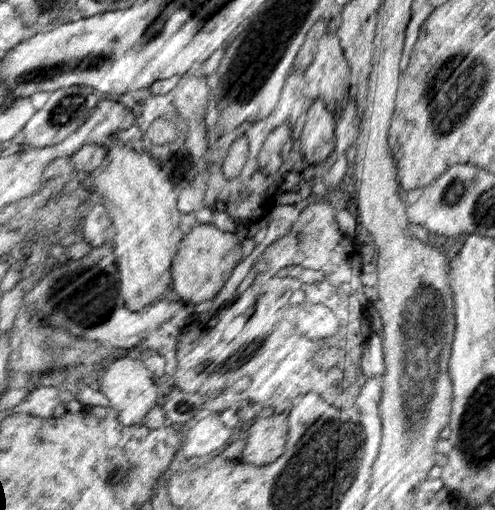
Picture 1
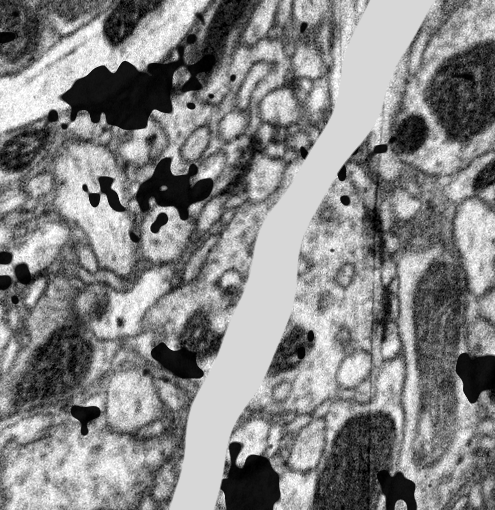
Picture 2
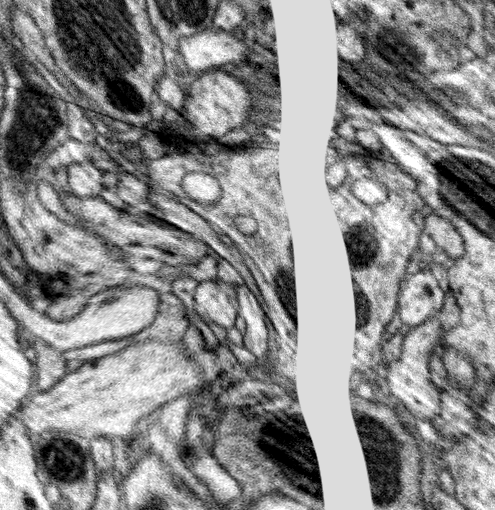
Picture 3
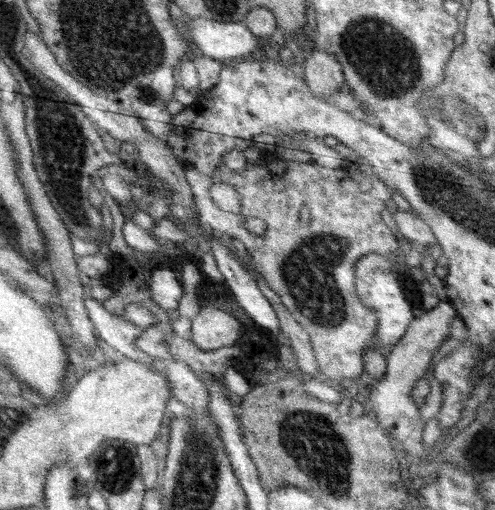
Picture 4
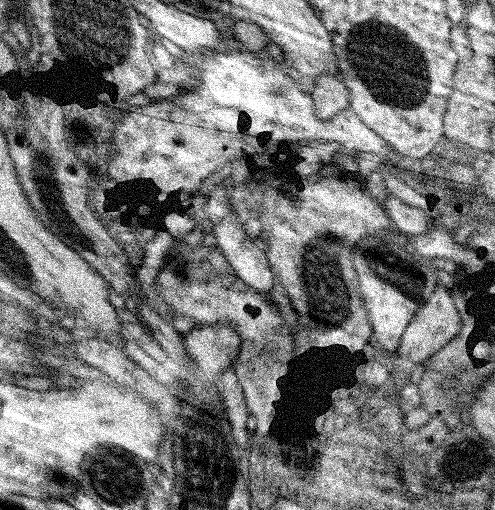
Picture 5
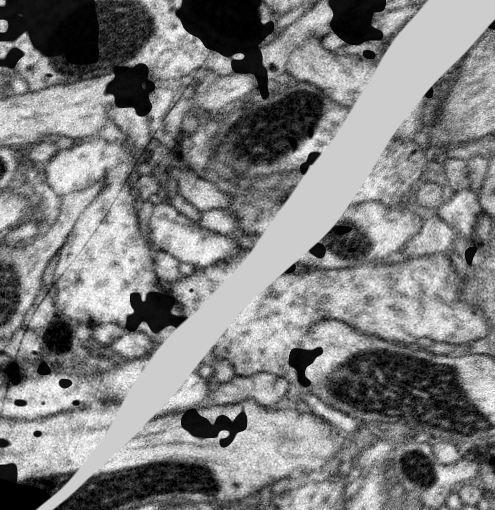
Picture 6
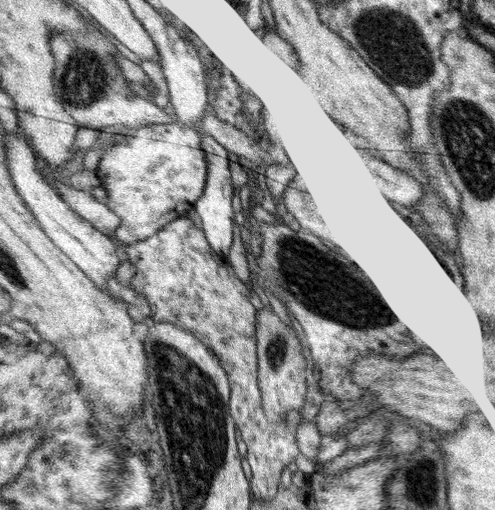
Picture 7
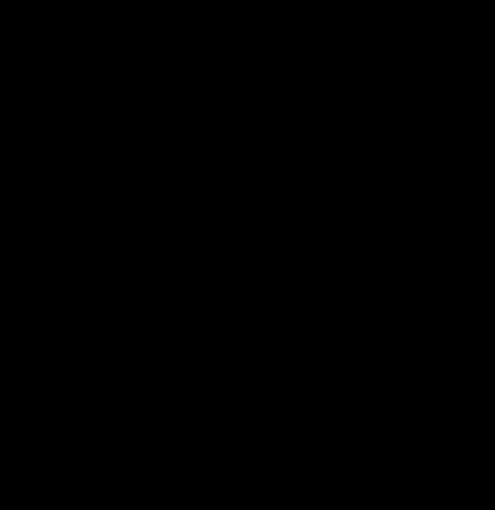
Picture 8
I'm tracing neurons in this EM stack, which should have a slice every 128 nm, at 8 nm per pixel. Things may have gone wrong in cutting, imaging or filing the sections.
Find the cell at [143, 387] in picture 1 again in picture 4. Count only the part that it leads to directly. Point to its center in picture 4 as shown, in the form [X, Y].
[410, 359]

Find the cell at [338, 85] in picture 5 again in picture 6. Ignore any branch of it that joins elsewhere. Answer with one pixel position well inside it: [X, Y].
[132, 118]

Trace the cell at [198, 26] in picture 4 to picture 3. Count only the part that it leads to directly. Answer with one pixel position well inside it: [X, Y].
[201, 52]

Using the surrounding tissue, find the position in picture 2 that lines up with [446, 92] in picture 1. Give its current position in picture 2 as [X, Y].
[469, 93]

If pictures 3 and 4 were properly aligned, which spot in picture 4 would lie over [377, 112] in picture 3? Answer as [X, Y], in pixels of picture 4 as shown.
[355, 115]

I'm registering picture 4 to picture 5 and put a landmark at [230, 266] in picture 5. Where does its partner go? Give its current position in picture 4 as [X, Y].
[221, 270]

